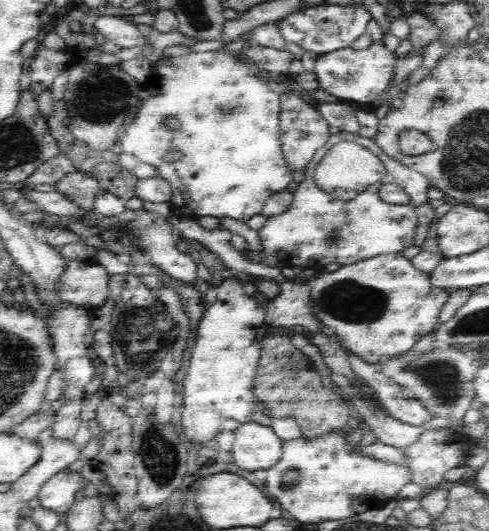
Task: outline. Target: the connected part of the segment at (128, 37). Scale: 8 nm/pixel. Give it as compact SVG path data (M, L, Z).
M100 16L94 23L94 27L103 34L107 41L117 44L121 49L133 48L143 38L137 25L127 23L121 17Z

